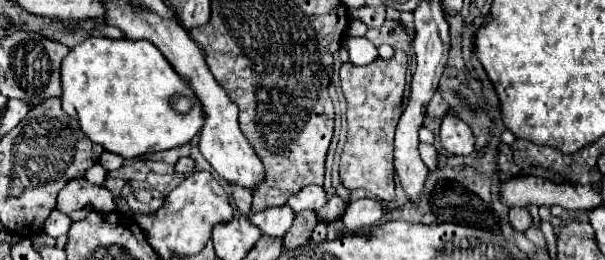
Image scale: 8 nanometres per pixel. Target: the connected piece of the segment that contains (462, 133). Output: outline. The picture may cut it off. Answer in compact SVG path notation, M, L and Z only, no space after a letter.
M446 115L440 125L440 141L446 151L452 155L472 155L476 137L468 123L464 123L460 117Z

